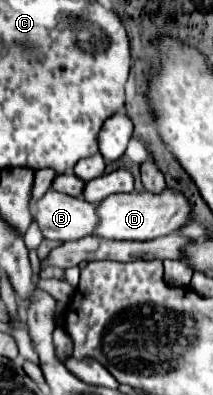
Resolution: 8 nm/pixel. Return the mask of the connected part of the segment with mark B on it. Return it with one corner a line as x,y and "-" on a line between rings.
49,190
33,204
33,218
47,240
67,242
89,236
97,226
95,206
83,198

